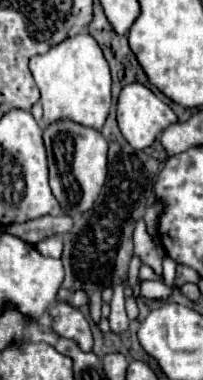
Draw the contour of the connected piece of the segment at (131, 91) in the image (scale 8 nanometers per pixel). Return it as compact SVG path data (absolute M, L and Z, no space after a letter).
M126 84L120 92L118 98L118 126L120 132L124 134L124 138L128 140L130 146L134 146L136 150L144 150L148 146L152 146L152 142L170 126L176 124L178 116L172 112L170 106L166 106L158 96L154 96L154 92L142 84Z

